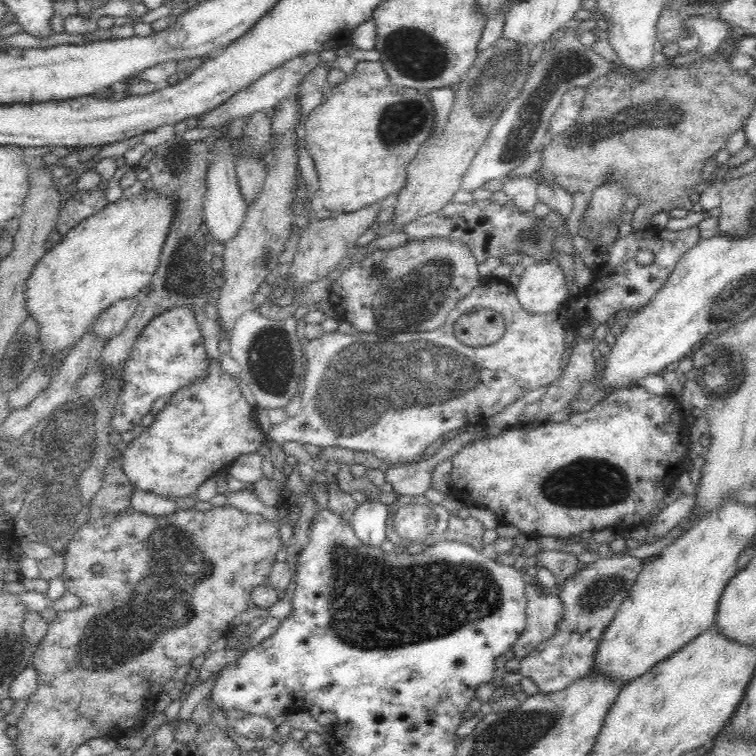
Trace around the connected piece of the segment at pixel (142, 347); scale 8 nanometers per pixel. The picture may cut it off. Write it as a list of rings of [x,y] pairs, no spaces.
[[[190,305],[172,308],[150,320],[133,347],[130,360],[124,364],[124,384],[117,396],[112,419],[112,429],[120,435],[140,425],[142,416],[150,412],[155,400],[170,396],[178,388],[204,377],[209,368],[209,358]]]

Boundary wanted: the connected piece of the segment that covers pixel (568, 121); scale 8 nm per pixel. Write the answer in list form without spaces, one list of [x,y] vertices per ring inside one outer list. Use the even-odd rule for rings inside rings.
[[[574,87],[562,96],[561,103],[552,115],[549,134],[559,135],[566,132],[578,120],[583,100],[586,98],[586,87]]]

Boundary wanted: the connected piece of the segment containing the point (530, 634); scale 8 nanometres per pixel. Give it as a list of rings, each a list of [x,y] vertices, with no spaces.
[[[528,584],[525,589],[527,598],[527,623],[513,646],[514,657],[522,660],[535,646],[550,638],[556,632],[556,624],[562,619],[564,607],[558,595],[543,595]]]

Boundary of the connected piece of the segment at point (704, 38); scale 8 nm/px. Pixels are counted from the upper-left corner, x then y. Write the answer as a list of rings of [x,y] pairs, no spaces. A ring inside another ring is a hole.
[[[691,15],[684,19],[682,26],[688,32],[687,34],[696,34],[699,37],[699,45],[693,51],[684,52],[684,56],[680,53],[680,58],[678,56],[672,58],[672,62],[678,66],[680,64],[688,66],[698,57],[715,52],[726,36],[736,35],[736,30],[730,23],[711,15]]]

